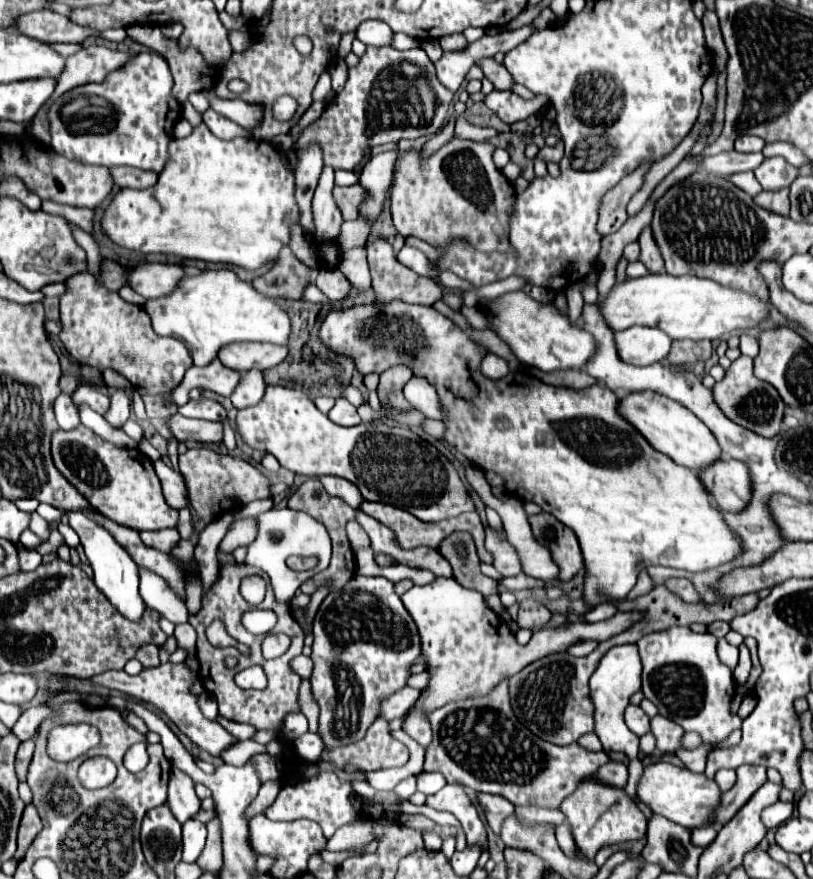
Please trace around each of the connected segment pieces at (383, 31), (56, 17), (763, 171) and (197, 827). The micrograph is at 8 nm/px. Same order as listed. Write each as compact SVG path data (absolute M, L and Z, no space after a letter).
M364 21L358 31L356 37L364 43L364 45L372 45L372 47L390 47L392 39L394 39L394 31L384 25L382 21Z
M52 9L26 13L14 27L22 35L28 35L42 43L82 43L86 37L94 35L92 31L84 31L86 27L78 27L66 15L60 15Z
M770 157L764 159L762 165L754 171L758 183L766 189L766 191L778 191L788 187L796 177L796 167L792 167L790 163L786 163L784 157Z
M188 819L182 825L182 843L184 843L182 861L194 863L200 857L204 843L206 843L206 825L196 819Z

